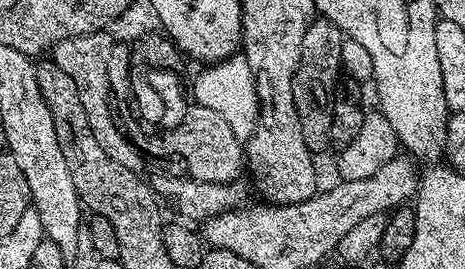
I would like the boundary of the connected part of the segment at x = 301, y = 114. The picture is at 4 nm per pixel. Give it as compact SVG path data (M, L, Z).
M315 18L310 21L308 30L304 34L304 46L302 47L302 61L292 78L292 98L296 102L296 114L300 118L300 134L304 134L304 146L308 146L311 154L319 154L326 147L331 147L332 141L332 114L330 105L332 95L330 91L334 88L334 79L340 76L339 69L342 66L342 31L337 28L331 20L325 18Z

